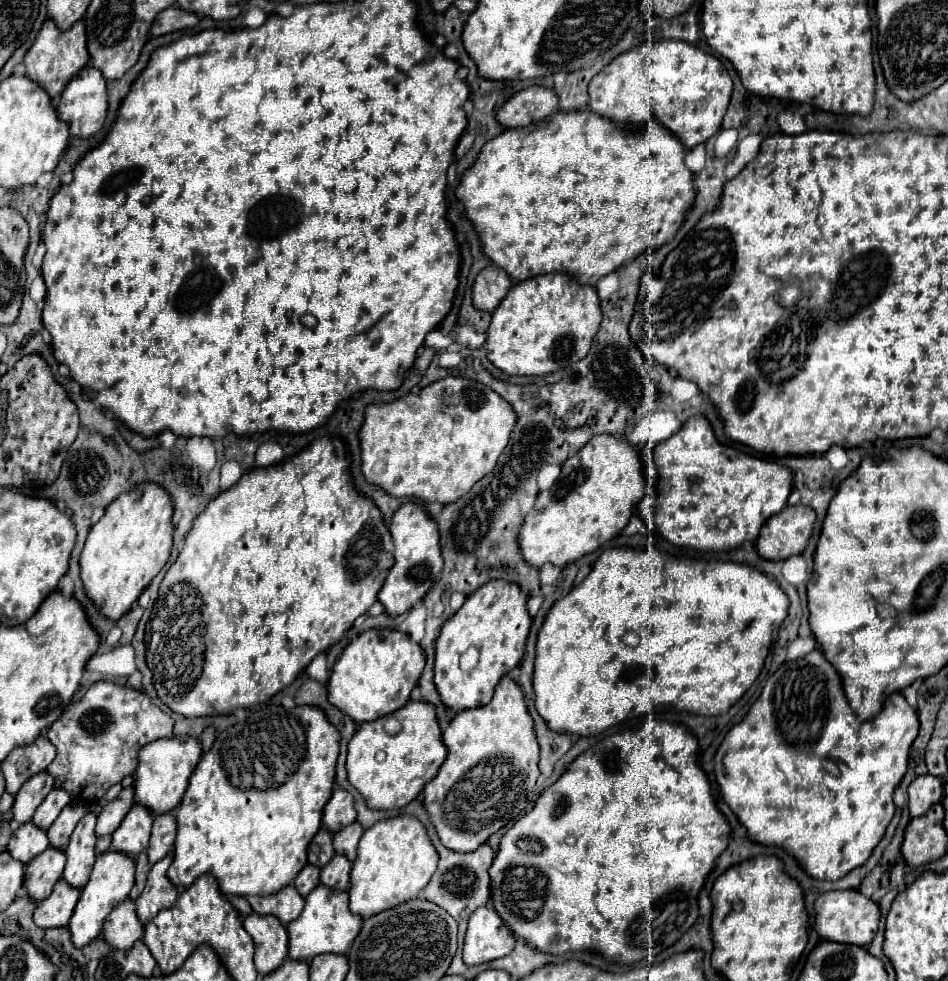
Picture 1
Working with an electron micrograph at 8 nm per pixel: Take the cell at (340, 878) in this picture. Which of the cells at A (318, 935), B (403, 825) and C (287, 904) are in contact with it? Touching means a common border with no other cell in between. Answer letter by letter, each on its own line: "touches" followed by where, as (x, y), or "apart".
A: touches (331, 887)
B: touches (349, 875)
C: apart

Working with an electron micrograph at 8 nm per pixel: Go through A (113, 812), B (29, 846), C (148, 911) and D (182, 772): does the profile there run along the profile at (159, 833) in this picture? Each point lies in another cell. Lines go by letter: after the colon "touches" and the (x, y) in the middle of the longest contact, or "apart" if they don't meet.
A: apart
B: apart
C: touches (161, 858)
D: touches (163, 813)

